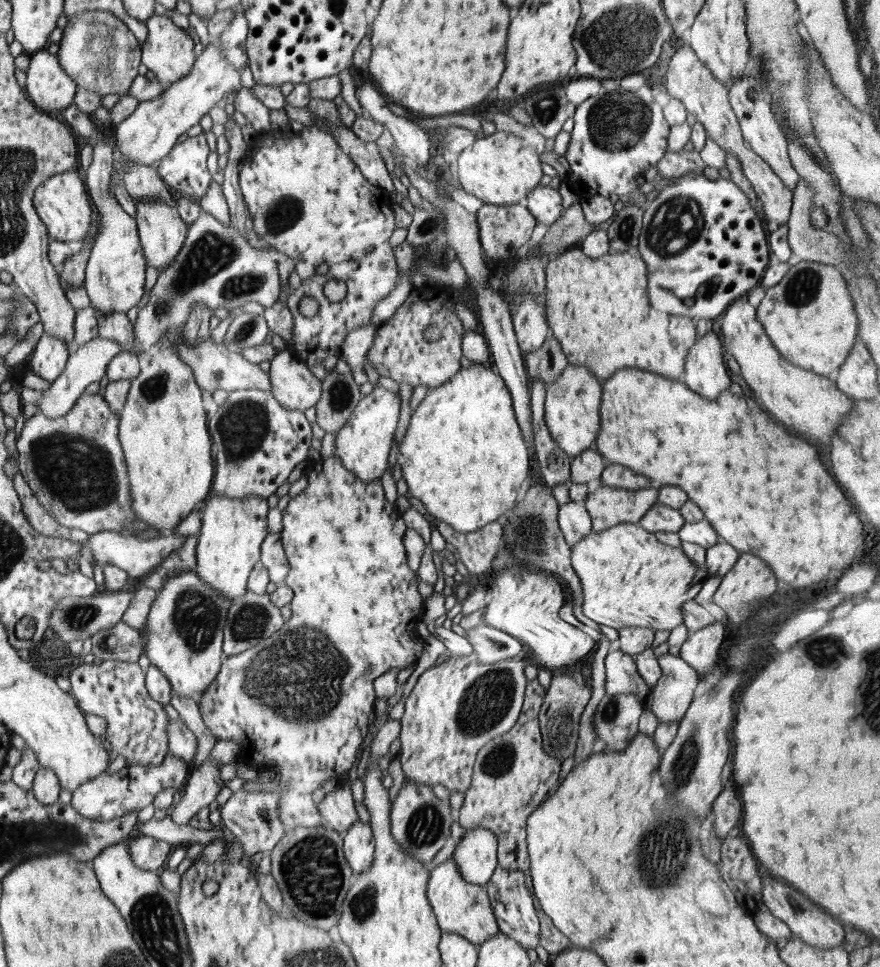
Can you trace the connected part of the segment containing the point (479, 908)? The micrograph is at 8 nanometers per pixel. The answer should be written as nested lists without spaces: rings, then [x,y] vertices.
[[[452,859],[435,865],[429,872],[427,897],[443,933],[459,934],[477,946],[498,934],[499,924],[485,885],[466,882]]]

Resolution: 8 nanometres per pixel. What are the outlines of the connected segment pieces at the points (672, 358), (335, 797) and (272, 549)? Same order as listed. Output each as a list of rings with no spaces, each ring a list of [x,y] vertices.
[[[578,246],[569,248],[546,267],[546,320],[552,334],[560,341],[569,364],[586,365],[597,378],[605,381],[616,371],[637,368],[665,376],[682,379],[685,358],[697,341],[696,321],[686,315],[669,315],[656,310],[648,298],[647,264],[638,252],[606,253],[594,258]]]
[[[337,789],[326,793],[317,807],[321,816],[326,820],[327,827],[337,830],[342,837],[359,819],[350,790]]]
[[[280,533],[266,535],[261,545],[260,562],[269,572],[269,580],[278,584],[283,584],[290,565],[283,550]]]

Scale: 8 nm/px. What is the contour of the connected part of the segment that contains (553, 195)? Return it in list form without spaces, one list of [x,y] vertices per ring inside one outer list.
[[[538,185],[527,198],[526,208],[534,215],[537,222],[550,226],[563,213],[562,196],[551,187]]]

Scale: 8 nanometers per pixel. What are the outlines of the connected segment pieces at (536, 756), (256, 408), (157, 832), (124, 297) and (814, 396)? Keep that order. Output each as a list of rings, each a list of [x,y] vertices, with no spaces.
[[[536,678],[527,681],[525,699],[516,724],[503,735],[487,742],[478,752],[473,775],[457,821],[462,828],[487,828],[497,838],[497,859],[503,869],[528,871],[527,820],[560,778],[563,762],[547,755],[539,729],[539,712],[545,689]]]
[[[246,389],[235,390],[217,408],[216,413],[208,420],[208,430],[211,436],[211,450],[215,473],[211,485],[211,494],[226,496],[232,500],[246,498],[246,496],[262,496],[268,499],[285,484],[292,474],[292,470],[303,460],[315,458],[312,448],[312,426],[306,419],[303,410],[287,409],[272,394],[272,391]]]
[[[170,816],[158,820],[152,817],[148,822],[138,822],[136,829],[140,835],[150,836],[172,844],[194,844],[207,845],[212,840],[224,839],[220,829],[200,830],[191,825],[176,824]]]
[[[106,139],[92,147],[92,157],[85,179],[94,206],[98,207],[101,216],[101,229],[90,249],[89,262],[85,268],[85,288],[97,314],[126,313],[142,300],[147,260],[138,236],[137,220],[121,207],[115,193],[111,191],[113,151]]]
[[[744,298],[731,303],[721,318],[720,330],[724,352],[741,373],[750,390],[754,392],[756,402],[762,410],[780,418],[788,428],[830,444],[832,437],[838,432],[843,418],[855,405],[855,399],[844,394],[835,385],[833,377],[822,376],[815,372],[801,369],[781,357],[778,349],[767,335],[763,324],[757,319],[757,308]]]

